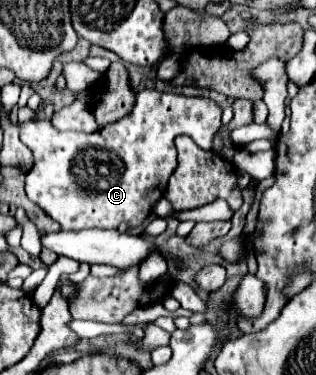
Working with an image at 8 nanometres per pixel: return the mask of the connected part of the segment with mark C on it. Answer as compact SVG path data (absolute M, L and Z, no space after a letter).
M146 89L138 93L132 113L96 133L56 131L50 121L42 119L18 122L20 139L34 155L34 165L26 175L26 195L56 219L64 231L82 231L92 227L116 229L120 223L138 227L150 215L152 205L164 195L162 179L168 179L176 169L174 139L178 135L190 135L202 150L212 150L212 139L222 125L220 117L222 109L210 97L186 97Z

